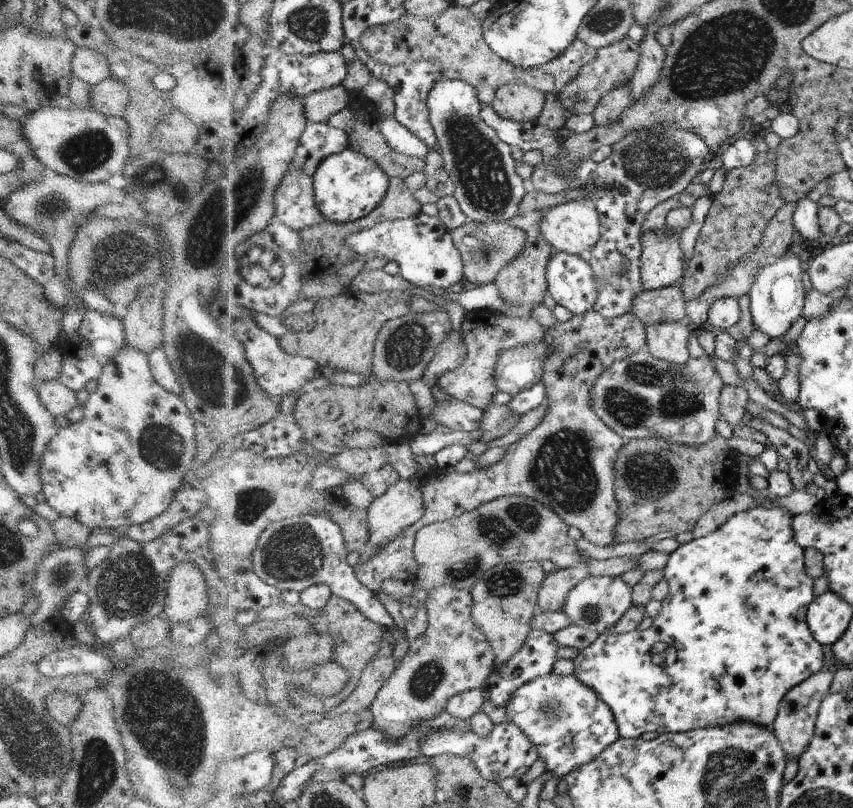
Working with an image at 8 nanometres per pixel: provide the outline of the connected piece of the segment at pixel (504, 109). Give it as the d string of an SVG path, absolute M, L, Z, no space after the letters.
M513 83L499 87L490 106L502 120L526 124L536 122L545 100L546 95L542 91Z

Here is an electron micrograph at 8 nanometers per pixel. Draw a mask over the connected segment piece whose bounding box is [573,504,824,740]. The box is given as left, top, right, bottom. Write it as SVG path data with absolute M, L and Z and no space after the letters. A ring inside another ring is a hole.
M775 504L774 508L765 508L764 505L758 505L756 508L752 508L752 510L746 510L746 512L738 512L738 514L733 514L726 520L718 530L714 530L712 534L708 534L708 536L703 536L702 538L692 539L690 542L686 544L680 545L675 551L669 554L669 559L664 567L664 579L668 583L670 588L670 592L668 592L668 596L661 600L662 608L660 608L660 613L653 618L653 624L648 628L648 630L640 630L637 629L635 631L630 632L616 632L616 630L608 630L600 633L600 636L588 647L581 650L574 659L574 676L582 682L582 684L586 684L588 688L592 688L598 696L600 696L600 700L604 700L606 704L611 708L612 712L615 714L615 720L619 725L619 736L625 738L626 740L637 739L642 736L642 734L647 732L656 732L656 734L676 734L683 732L690 732L691 730L700 730L703 728L720 728L720 726L726 726L726 724L736 724L736 723L748 723L748 724L756 724L756 726L764 726L764 728L773 728L773 724L775 723L776 716L779 715L779 704L782 702L784 698L787 696L787 692L791 690L792 687L795 687L797 684L803 683L804 680L808 679L810 676L815 675L818 671L822 670L822 666L824 666L824 652L822 652L822 646L816 642L815 636L812 636L811 628L808 628L807 623L807 610L810 607L810 604L814 602L814 580L806 574L806 566L804 566L804 549L795 541L795 530L792 530L792 520L795 516L788 508L782 507L778 508L779 505ZM658 642L663 642L664 644L668 644L670 648L674 648L676 650L676 660L664 660L662 656L664 654L660 654L660 658L656 660L652 654L654 654L654 650L652 647L654 644L658 644Z

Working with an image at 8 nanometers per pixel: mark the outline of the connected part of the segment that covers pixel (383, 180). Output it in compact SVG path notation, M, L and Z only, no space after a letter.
M348 148L340 154L329 156L315 174L316 200L320 210L330 222L348 224L370 216L382 204L390 191L388 173L361 151Z

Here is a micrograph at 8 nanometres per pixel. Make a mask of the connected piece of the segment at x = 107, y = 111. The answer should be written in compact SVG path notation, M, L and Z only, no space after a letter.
M108 78L93 86L89 104L106 116L124 118L122 114L128 104L128 90L120 80Z

